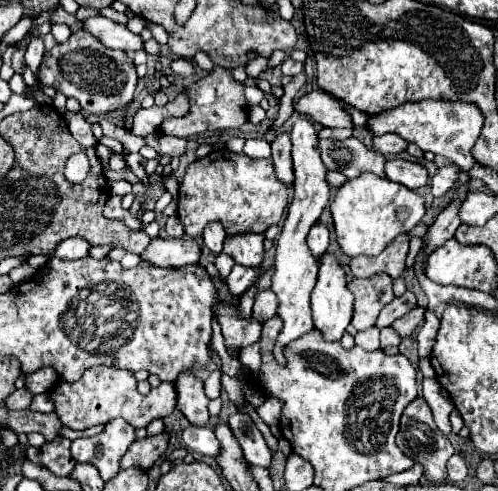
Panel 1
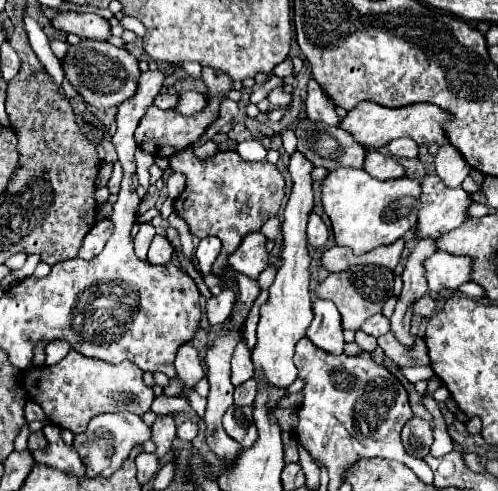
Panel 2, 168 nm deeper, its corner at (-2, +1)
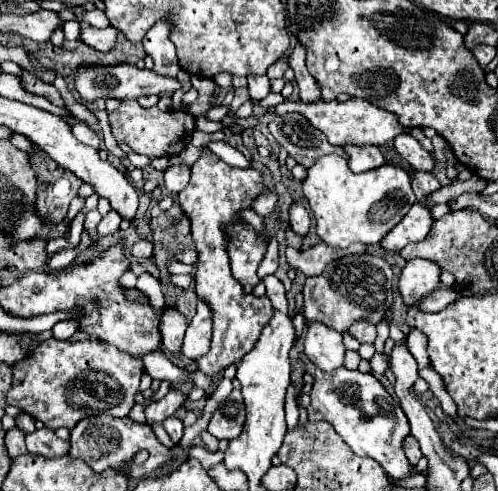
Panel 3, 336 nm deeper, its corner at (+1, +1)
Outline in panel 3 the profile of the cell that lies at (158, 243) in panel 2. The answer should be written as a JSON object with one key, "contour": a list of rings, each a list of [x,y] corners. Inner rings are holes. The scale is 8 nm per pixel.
{"contour":[[[141,240],[133,246],[131,254],[133,254],[133,258],[151,258],[155,254],[155,246],[149,240]]]}

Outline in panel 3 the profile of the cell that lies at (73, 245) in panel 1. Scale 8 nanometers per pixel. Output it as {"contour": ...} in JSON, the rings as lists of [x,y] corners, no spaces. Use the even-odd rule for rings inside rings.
{"contour":[[[109,212],[107,216],[103,216],[103,220],[99,222],[97,226],[97,236],[99,238],[107,238],[107,236],[113,236],[117,230],[119,230],[119,224],[121,224],[121,216],[117,216],[117,212]]]}

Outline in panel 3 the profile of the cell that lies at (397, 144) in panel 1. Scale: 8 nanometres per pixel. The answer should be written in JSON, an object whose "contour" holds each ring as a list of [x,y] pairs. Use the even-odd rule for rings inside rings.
{"contour":[[[399,134],[395,140],[393,140],[393,148],[395,152],[405,158],[413,168],[417,170],[425,170],[425,172],[431,172],[433,170],[433,164],[435,160],[431,158],[431,154],[427,150],[423,150],[423,146],[409,134]]]}

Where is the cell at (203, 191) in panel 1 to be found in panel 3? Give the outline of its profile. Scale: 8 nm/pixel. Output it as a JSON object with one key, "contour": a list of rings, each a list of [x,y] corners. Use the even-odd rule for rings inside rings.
{"contour":[[[205,150],[203,156],[191,166],[189,184],[179,192],[179,206],[191,222],[191,236],[199,252],[195,292],[203,300],[209,300],[209,308],[213,310],[211,348],[205,356],[201,356],[201,360],[197,360],[197,366],[211,378],[221,374],[229,364],[239,364],[241,356],[255,346],[261,328],[273,316],[273,306],[269,298],[257,298],[255,294],[247,294],[245,290],[241,290],[241,284],[237,284],[237,280],[233,278],[227,256],[229,234],[225,230],[227,224],[241,224],[241,210],[251,208],[259,194],[267,190],[269,188],[259,170],[233,168],[225,164],[219,156],[215,156],[211,150]]]}

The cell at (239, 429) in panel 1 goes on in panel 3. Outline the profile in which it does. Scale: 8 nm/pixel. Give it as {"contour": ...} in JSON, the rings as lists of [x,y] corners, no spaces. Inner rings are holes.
{"contour":[[[235,388],[231,396],[213,414],[207,432],[211,432],[217,440],[233,440],[241,434],[243,424],[245,424],[245,406],[241,400],[241,390]]]}

